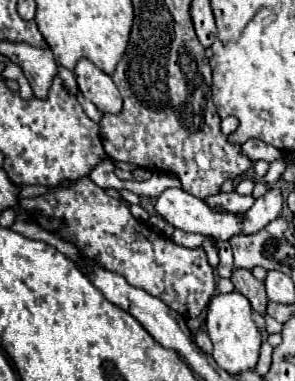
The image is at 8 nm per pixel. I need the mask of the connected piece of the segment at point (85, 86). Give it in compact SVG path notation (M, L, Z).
M81 60L73 70L79 90L87 100L91 100L103 114L119 114L123 108L121 94L113 84L111 76L101 72L93 62Z

